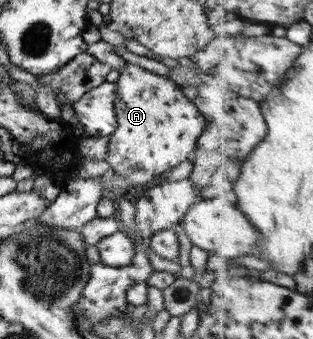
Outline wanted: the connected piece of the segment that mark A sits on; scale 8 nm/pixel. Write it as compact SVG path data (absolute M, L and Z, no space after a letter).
M127 62L117 72L119 77L114 82L113 101L116 127L109 135L104 160L109 164L110 172L120 176L128 186L141 186L153 176L191 158L208 114L206 105L196 95L191 93L185 98L181 94L173 84L173 77L157 76Z

